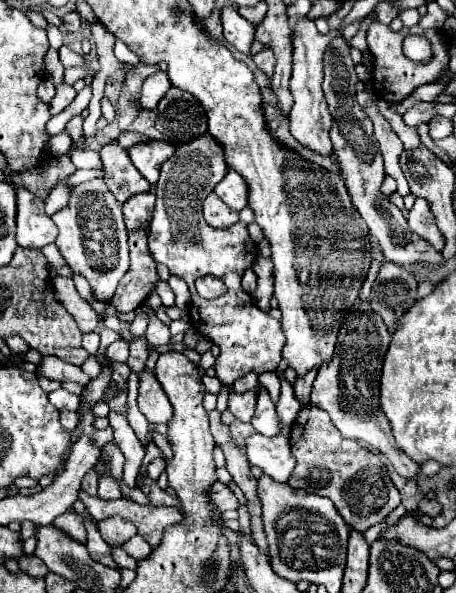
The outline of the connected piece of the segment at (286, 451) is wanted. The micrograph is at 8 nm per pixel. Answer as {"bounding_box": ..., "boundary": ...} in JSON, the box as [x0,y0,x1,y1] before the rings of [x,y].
{"bounding_box":[246,433,296,483],"boundary":[[[260,433],[250,435],[246,439],[246,455],[250,465],[260,467],[278,483],[286,483],[296,467],[296,461],[290,453],[290,443],[282,435],[274,437],[266,437]]]}

